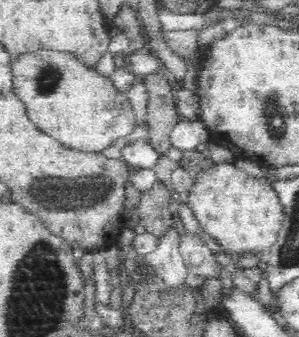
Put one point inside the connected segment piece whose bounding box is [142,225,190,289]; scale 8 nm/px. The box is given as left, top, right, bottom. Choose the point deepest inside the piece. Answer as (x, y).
(167, 261)

